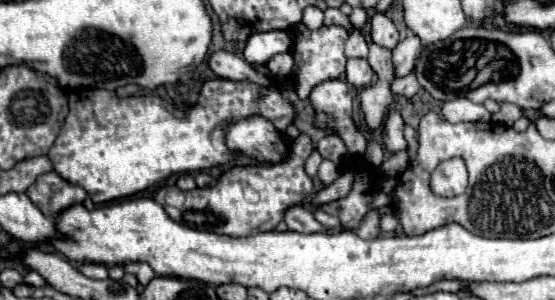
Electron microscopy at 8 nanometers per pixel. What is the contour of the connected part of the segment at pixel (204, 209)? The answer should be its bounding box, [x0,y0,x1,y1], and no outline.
[155,134,313,236]

